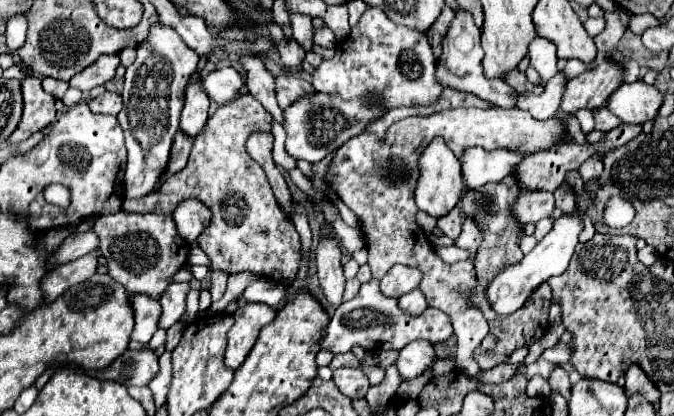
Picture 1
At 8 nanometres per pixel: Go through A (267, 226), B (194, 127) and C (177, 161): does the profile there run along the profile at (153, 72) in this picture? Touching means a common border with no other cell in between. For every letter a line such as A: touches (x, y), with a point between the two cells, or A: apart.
A: touches (145, 195)
B: touches (182, 108)
C: touches (170, 152)

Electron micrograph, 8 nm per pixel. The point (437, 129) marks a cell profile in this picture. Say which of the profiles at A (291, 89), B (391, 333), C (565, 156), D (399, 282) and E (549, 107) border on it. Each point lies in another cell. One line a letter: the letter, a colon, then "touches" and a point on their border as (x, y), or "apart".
A: apart
B: touches (446, 315)
C: touches (545, 151)
D: touches (408, 265)
E: touches (533, 115)

